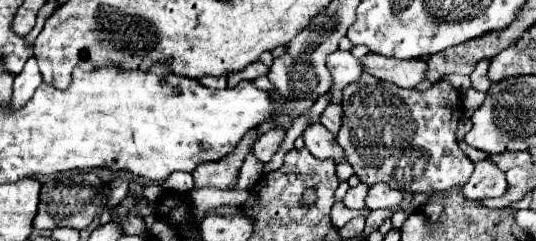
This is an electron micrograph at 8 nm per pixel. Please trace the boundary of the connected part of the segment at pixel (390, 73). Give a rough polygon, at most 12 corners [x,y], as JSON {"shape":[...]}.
{"shape":[[367,53],[361,61],[375,79],[413,89],[425,61],[387,59]]}

